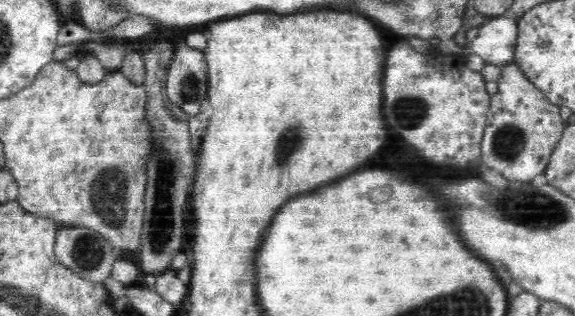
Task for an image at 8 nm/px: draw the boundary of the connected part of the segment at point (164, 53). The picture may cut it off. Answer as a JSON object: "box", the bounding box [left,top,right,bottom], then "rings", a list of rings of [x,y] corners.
{"box":[139,35,197,281],"rings":[[[149,35],[145,43],[140,48],[142,58],[145,64],[145,81],[143,87],[146,93],[146,106],[144,107],[145,121],[151,132],[152,148],[150,158],[146,161],[146,186],[144,191],[144,228],[142,229],[140,238],[140,263],[139,268],[146,281],[150,281],[154,276],[158,276],[165,270],[170,269],[172,259],[178,252],[186,251],[184,244],[187,244],[184,233],[184,217],[182,217],[182,208],[188,200],[188,192],[191,192],[197,166],[197,153],[192,150],[192,139],[189,133],[189,117],[179,106],[168,98],[166,92],[167,72],[169,66],[175,57],[178,46],[168,41],[158,41],[152,35]]]}

